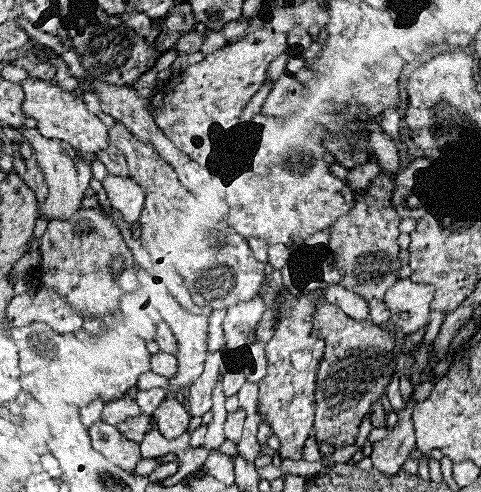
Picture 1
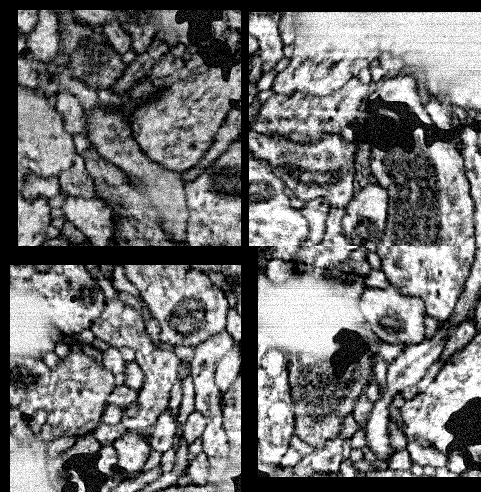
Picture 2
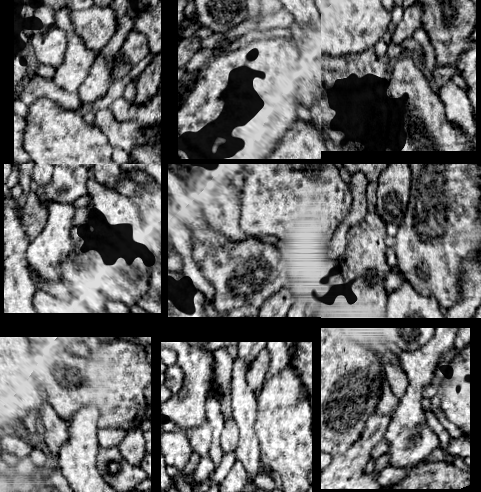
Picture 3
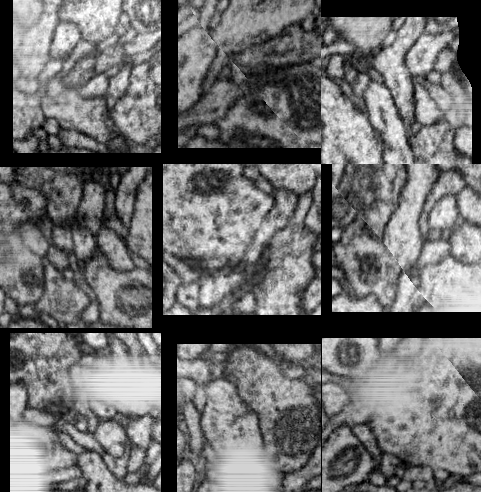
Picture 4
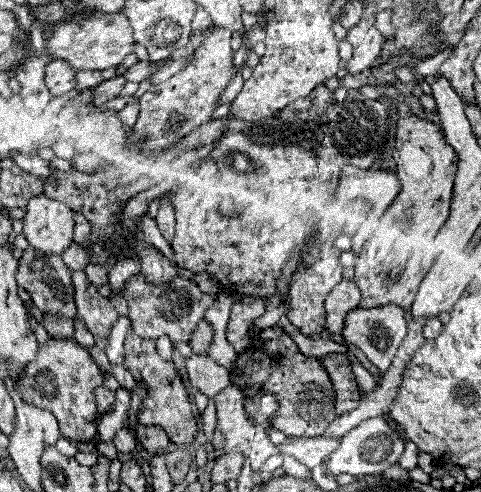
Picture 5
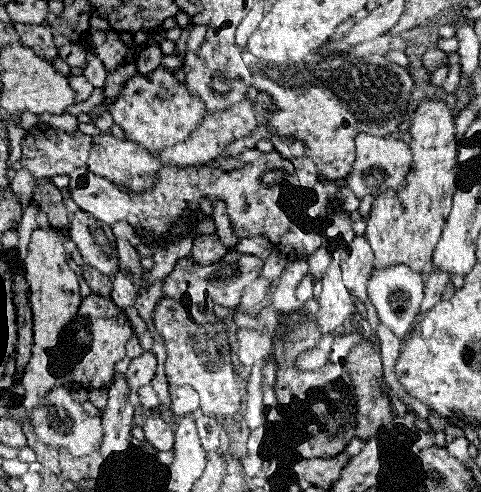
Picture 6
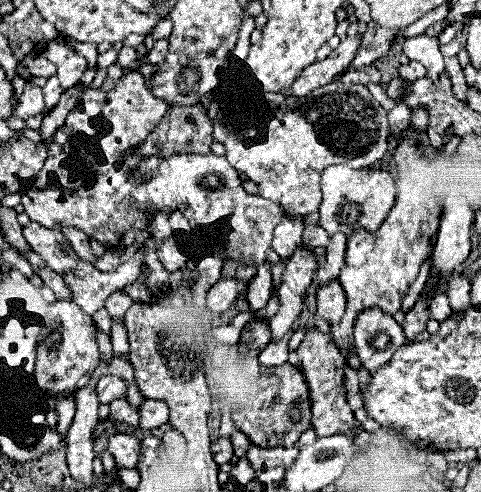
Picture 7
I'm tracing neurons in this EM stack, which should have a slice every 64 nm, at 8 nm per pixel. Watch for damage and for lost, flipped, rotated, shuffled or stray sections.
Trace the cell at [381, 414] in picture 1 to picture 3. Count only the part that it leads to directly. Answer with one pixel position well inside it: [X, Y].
[389, 403]

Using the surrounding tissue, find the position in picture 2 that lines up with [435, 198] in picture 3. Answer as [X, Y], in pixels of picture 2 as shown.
[422, 229]

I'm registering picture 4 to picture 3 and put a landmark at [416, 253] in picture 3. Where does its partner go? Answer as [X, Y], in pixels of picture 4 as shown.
[364, 252]

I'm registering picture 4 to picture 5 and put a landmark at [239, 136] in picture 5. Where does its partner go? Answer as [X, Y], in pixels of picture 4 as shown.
[235, 108]

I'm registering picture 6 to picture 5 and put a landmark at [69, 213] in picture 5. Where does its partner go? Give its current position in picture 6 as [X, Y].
[117, 186]

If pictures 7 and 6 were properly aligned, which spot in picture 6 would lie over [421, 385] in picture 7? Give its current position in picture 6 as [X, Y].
[443, 351]

